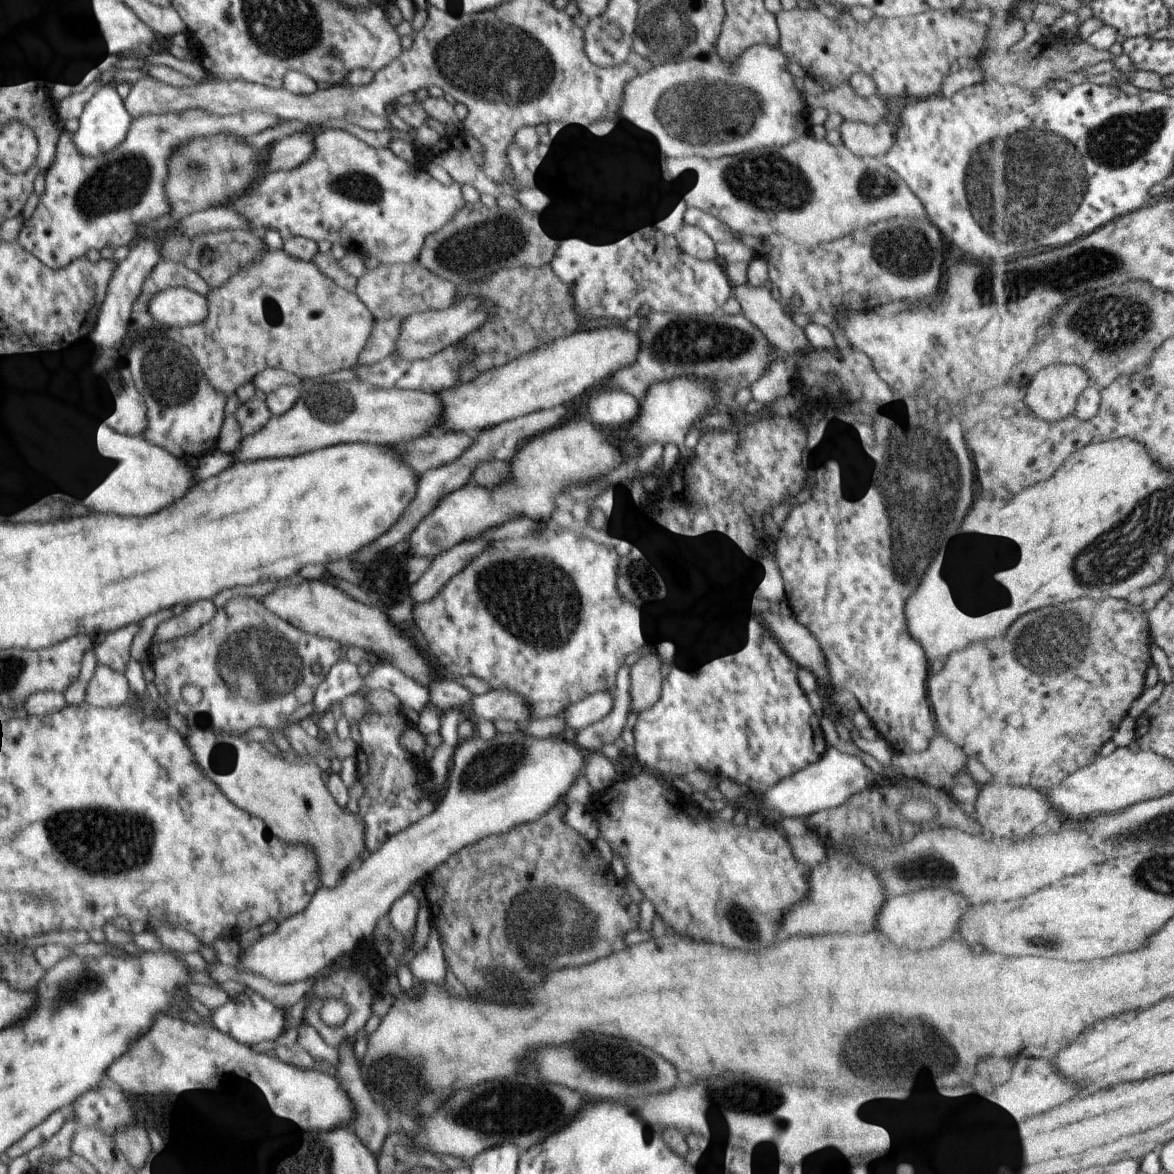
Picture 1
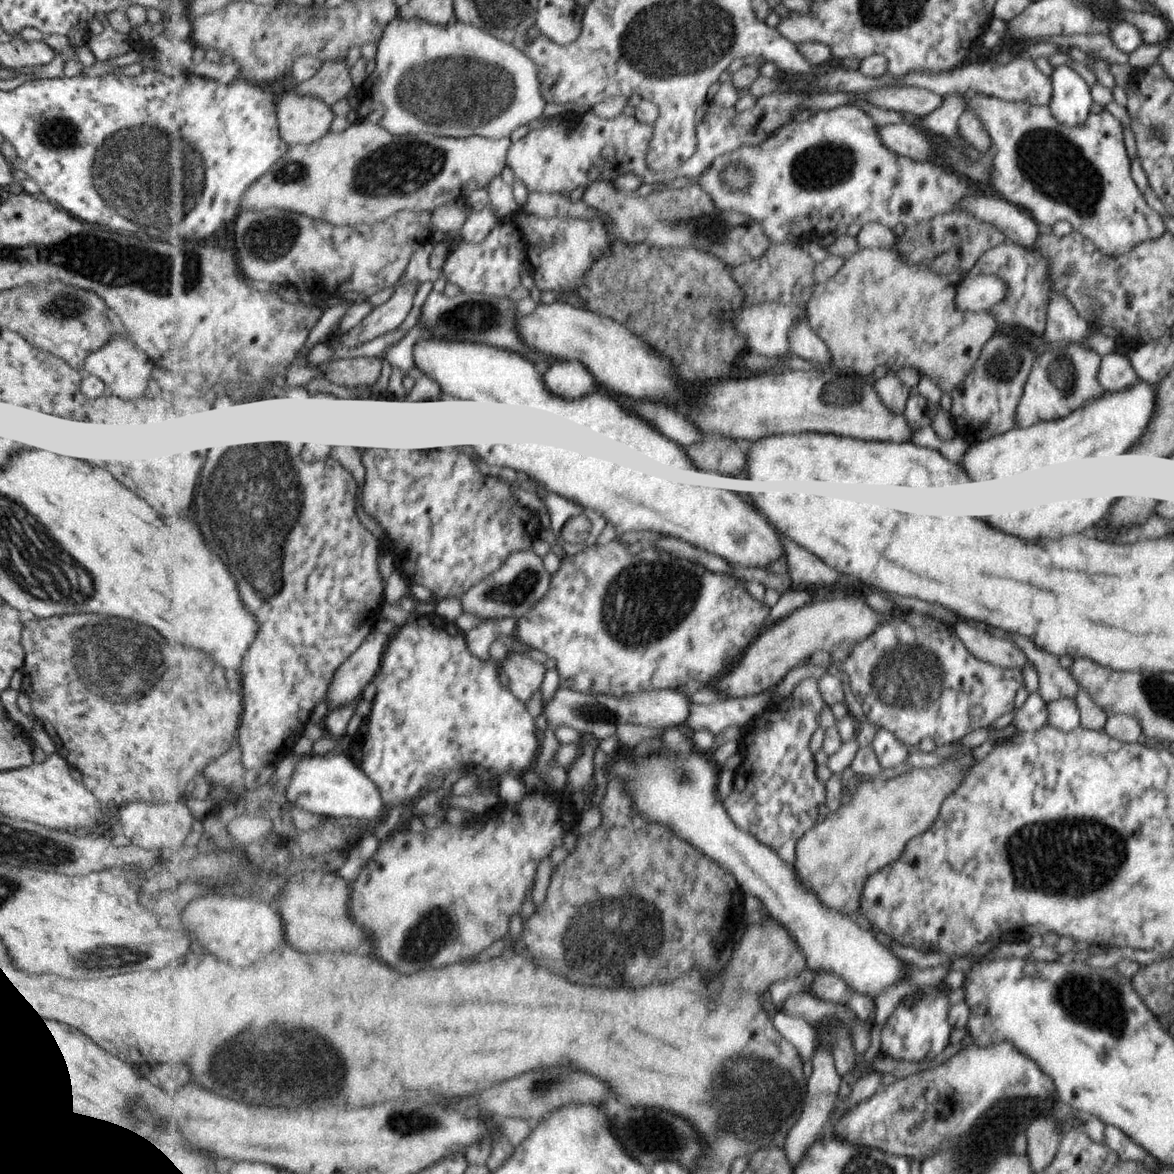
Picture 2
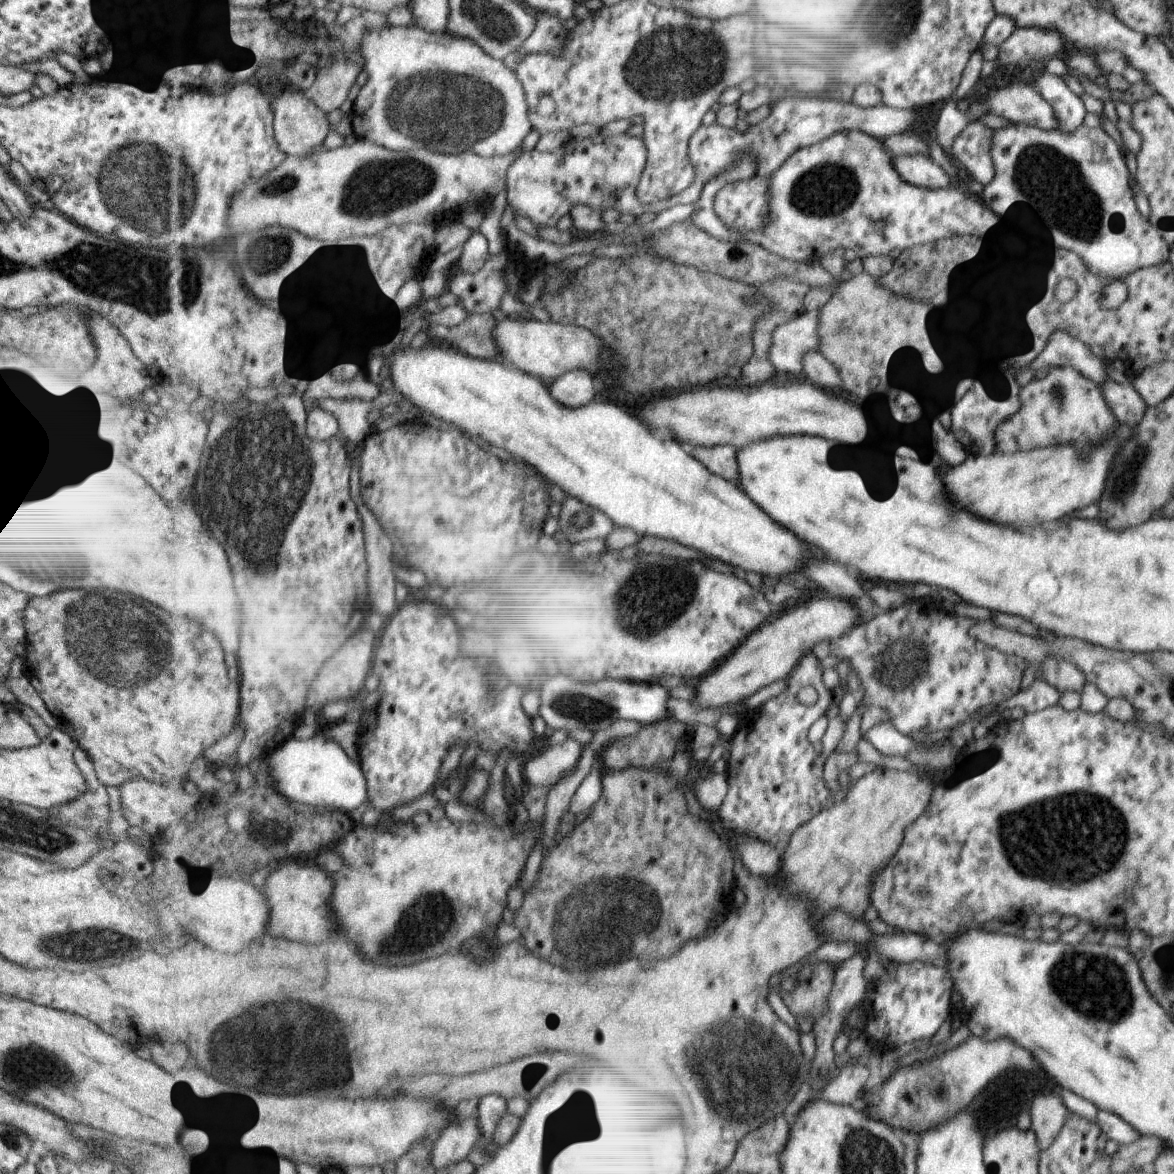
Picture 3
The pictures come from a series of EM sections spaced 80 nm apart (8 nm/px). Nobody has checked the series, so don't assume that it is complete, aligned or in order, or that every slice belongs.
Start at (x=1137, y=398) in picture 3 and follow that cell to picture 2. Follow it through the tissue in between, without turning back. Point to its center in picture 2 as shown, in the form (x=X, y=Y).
(x=1117, y=374)

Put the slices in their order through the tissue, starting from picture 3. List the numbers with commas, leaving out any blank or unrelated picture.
3, 2, 1

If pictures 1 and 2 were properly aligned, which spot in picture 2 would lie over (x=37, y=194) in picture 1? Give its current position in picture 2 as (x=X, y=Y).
(x=1137, y=176)

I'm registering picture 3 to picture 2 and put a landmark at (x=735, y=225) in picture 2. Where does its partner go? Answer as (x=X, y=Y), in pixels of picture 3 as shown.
(x=733, y=246)

